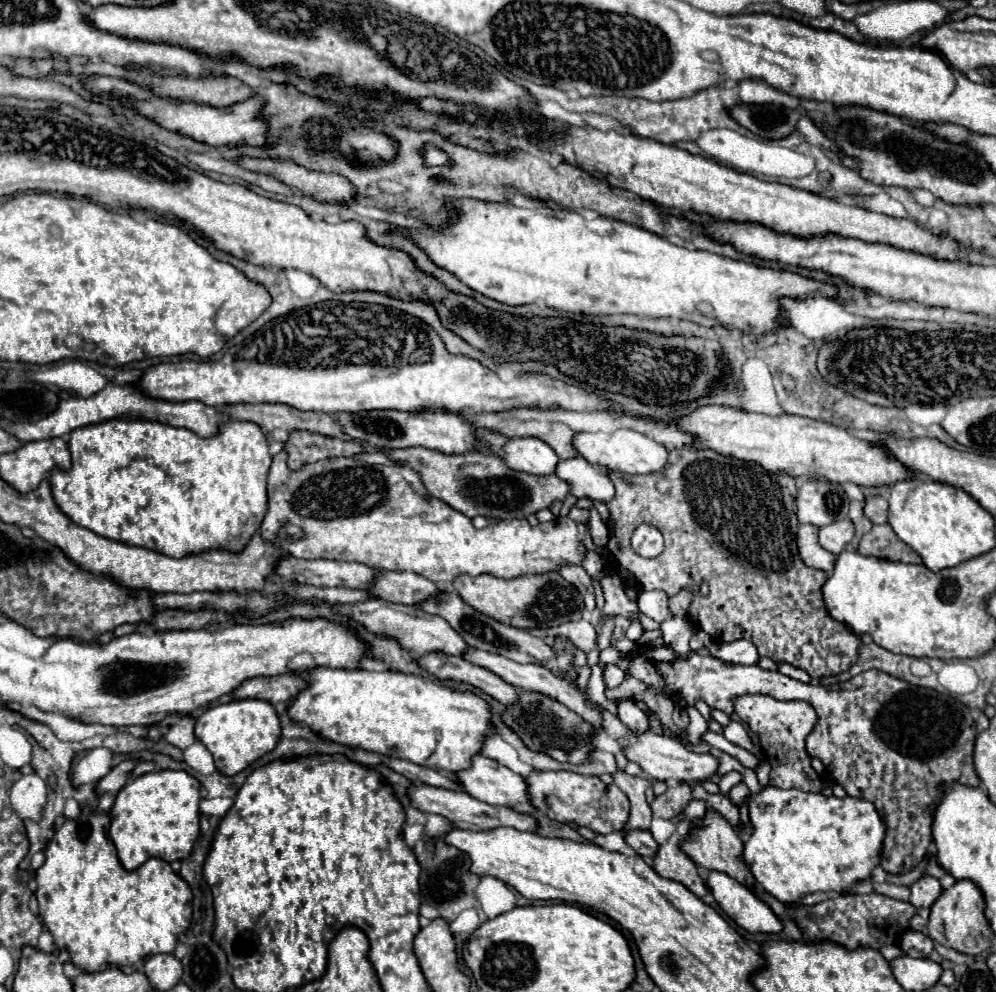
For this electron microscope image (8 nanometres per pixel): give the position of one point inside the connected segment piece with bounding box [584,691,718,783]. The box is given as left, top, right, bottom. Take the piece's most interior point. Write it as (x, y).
(662, 758)

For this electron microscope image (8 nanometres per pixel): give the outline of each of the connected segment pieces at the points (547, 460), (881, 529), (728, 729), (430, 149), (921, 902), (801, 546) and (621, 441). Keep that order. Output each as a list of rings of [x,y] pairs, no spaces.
[[[516,437],[504,443],[502,459],[512,471],[524,471],[532,475],[552,475],[560,457],[542,439]]]
[[[888,523],[874,525],[872,531],[862,537],[858,551],[862,555],[872,555],[872,557],[890,559],[890,561],[922,563],[922,559],[904,541],[900,541],[896,537],[896,533],[892,531],[892,527]]]
[[[730,721],[730,723],[728,723],[726,727],[722,727],[722,729],[724,729],[724,737],[726,737],[730,743],[740,745],[740,747],[744,747],[744,749],[748,749],[748,751],[752,751],[758,759],[762,759],[762,757],[764,757],[764,755],[762,755],[762,751],[760,751],[760,747],[752,743],[752,739],[748,737],[748,733],[746,733],[746,729],[742,727],[742,723],[740,723],[740,721]]]
[[[426,143],[426,145],[420,149],[420,153],[424,155],[424,165],[426,165],[426,167],[434,167],[434,165],[450,165],[448,153],[442,151],[442,149],[438,149],[438,147],[432,145],[432,143]]]
[[[920,877],[912,887],[910,887],[910,903],[918,909],[918,907],[930,907],[938,895],[942,893],[942,887],[938,883],[938,879],[934,877]]]
[[[800,525],[796,531],[796,543],[798,543],[798,553],[800,553],[800,559],[804,561],[804,565],[832,573],[836,555],[832,555],[830,551],[824,551],[824,547],[820,547],[818,527]]]
[[[616,429],[612,433],[596,431],[596,433],[576,433],[572,439],[572,447],[578,451],[580,457],[584,457],[590,465],[600,465],[608,467],[612,471],[622,471],[622,473],[632,473],[632,475],[646,475],[646,473],[658,473],[666,465],[668,451],[664,445],[652,441],[650,437],[632,431],[632,429]]]

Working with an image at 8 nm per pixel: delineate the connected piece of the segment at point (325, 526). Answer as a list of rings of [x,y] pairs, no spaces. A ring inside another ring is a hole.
[[[280,451],[272,459],[272,467],[268,473],[268,511],[264,521],[260,523],[258,533],[264,541],[282,547],[292,557],[356,561],[376,571],[412,571],[430,579],[446,591],[452,589],[454,577],[462,573],[472,577],[490,573],[500,579],[514,579],[526,573],[556,571],[562,563],[582,563],[584,545],[580,541],[580,533],[576,531],[576,521],[568,517],[558,517],[554,519],[554,523],[538,523],[534,527],[526,519],[506,519],[494,523],[492,527],[488,525],[484,529],[474,529],[470,517],[428,495],[420,475],[410,467],[366,465],[358,459],[334,457],[304,465],[300,471],[290,471],[286,465],[286,457],[286,451]],[[282,523],[292,523],[300,527],[304,537],[298,541],[292,541],[290,537],[280,537],[278,529],[282,527]]]

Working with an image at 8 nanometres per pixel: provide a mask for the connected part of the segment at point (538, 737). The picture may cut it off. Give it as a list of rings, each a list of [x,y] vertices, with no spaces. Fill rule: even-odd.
[[[516,689],[516,693],[518,693],[518,701],[508,705],[500,713],[500,719],[522,739],[522,743],[530,751],[546,753],[560,763],[580,765],[590,761],[590,755],[594,751],[592,739],[596,735],[590,723],[586,723],[584,719],[580,719],[580,715],[576,715],[574,711],[570,711],[568,707],[564,707],[562,703],[558,703],[548,695],[540,695],[536,691],[524,691],[524,689]]]

